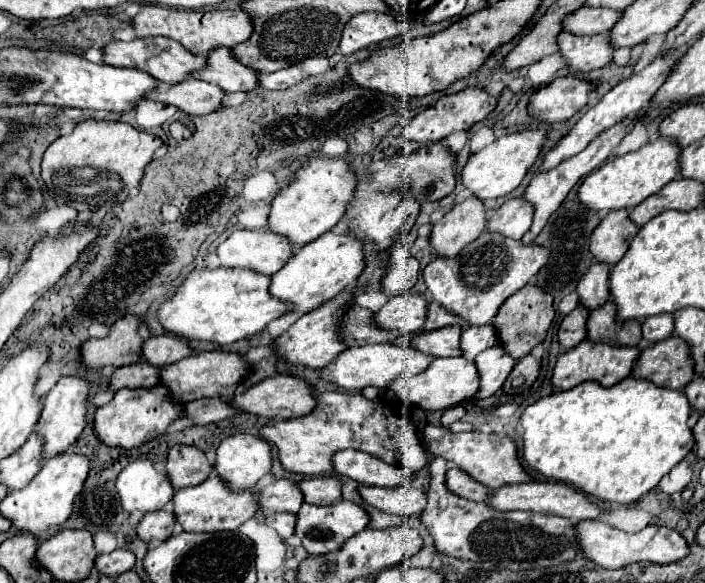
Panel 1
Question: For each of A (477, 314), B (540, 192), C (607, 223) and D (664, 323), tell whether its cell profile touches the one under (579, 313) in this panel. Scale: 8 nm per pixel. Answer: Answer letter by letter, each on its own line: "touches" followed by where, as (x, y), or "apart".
A: apart
B: apart
C: apart
D: apart

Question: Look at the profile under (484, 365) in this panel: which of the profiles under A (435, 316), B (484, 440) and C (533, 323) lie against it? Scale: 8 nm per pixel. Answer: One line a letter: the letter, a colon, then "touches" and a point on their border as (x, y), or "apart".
A: apart
B: apart
C: touches (508, 353)

